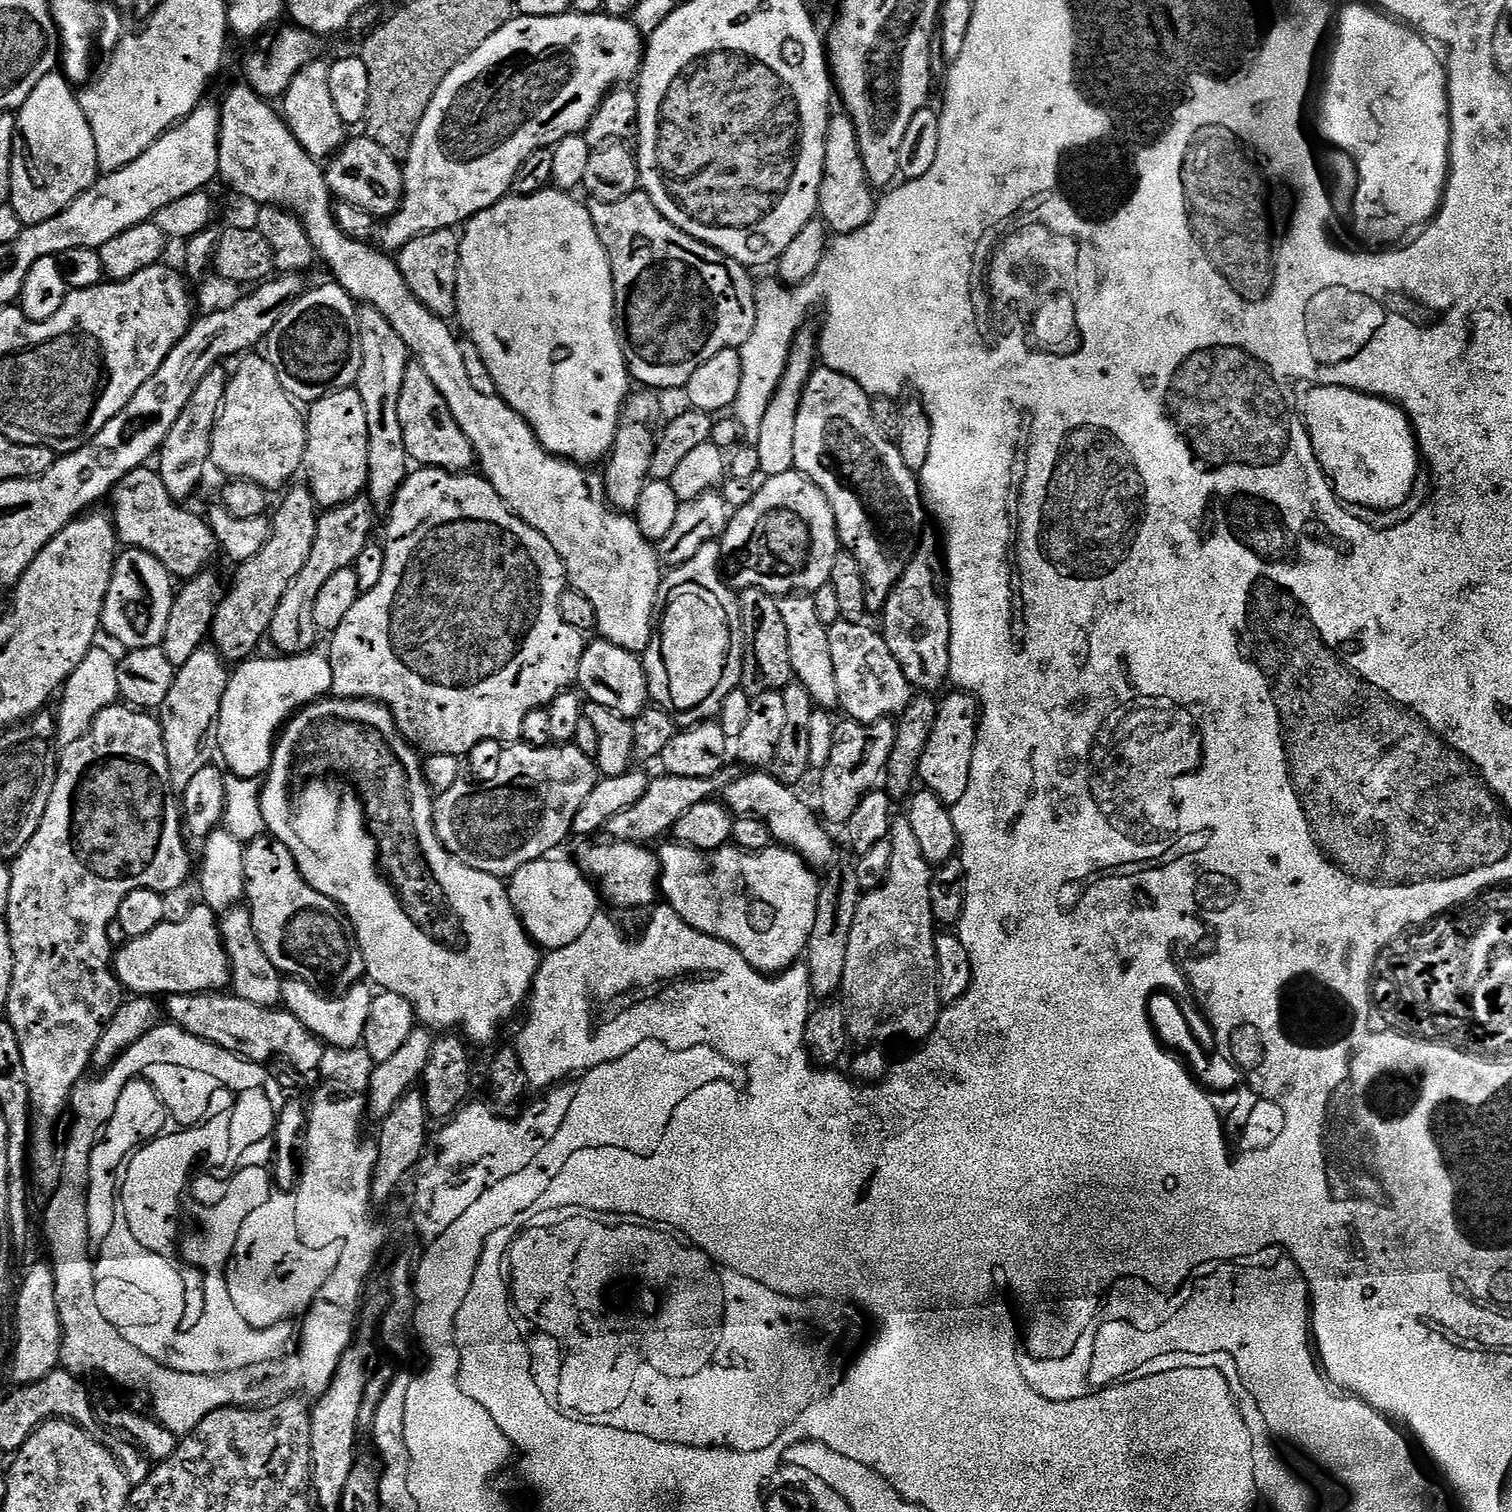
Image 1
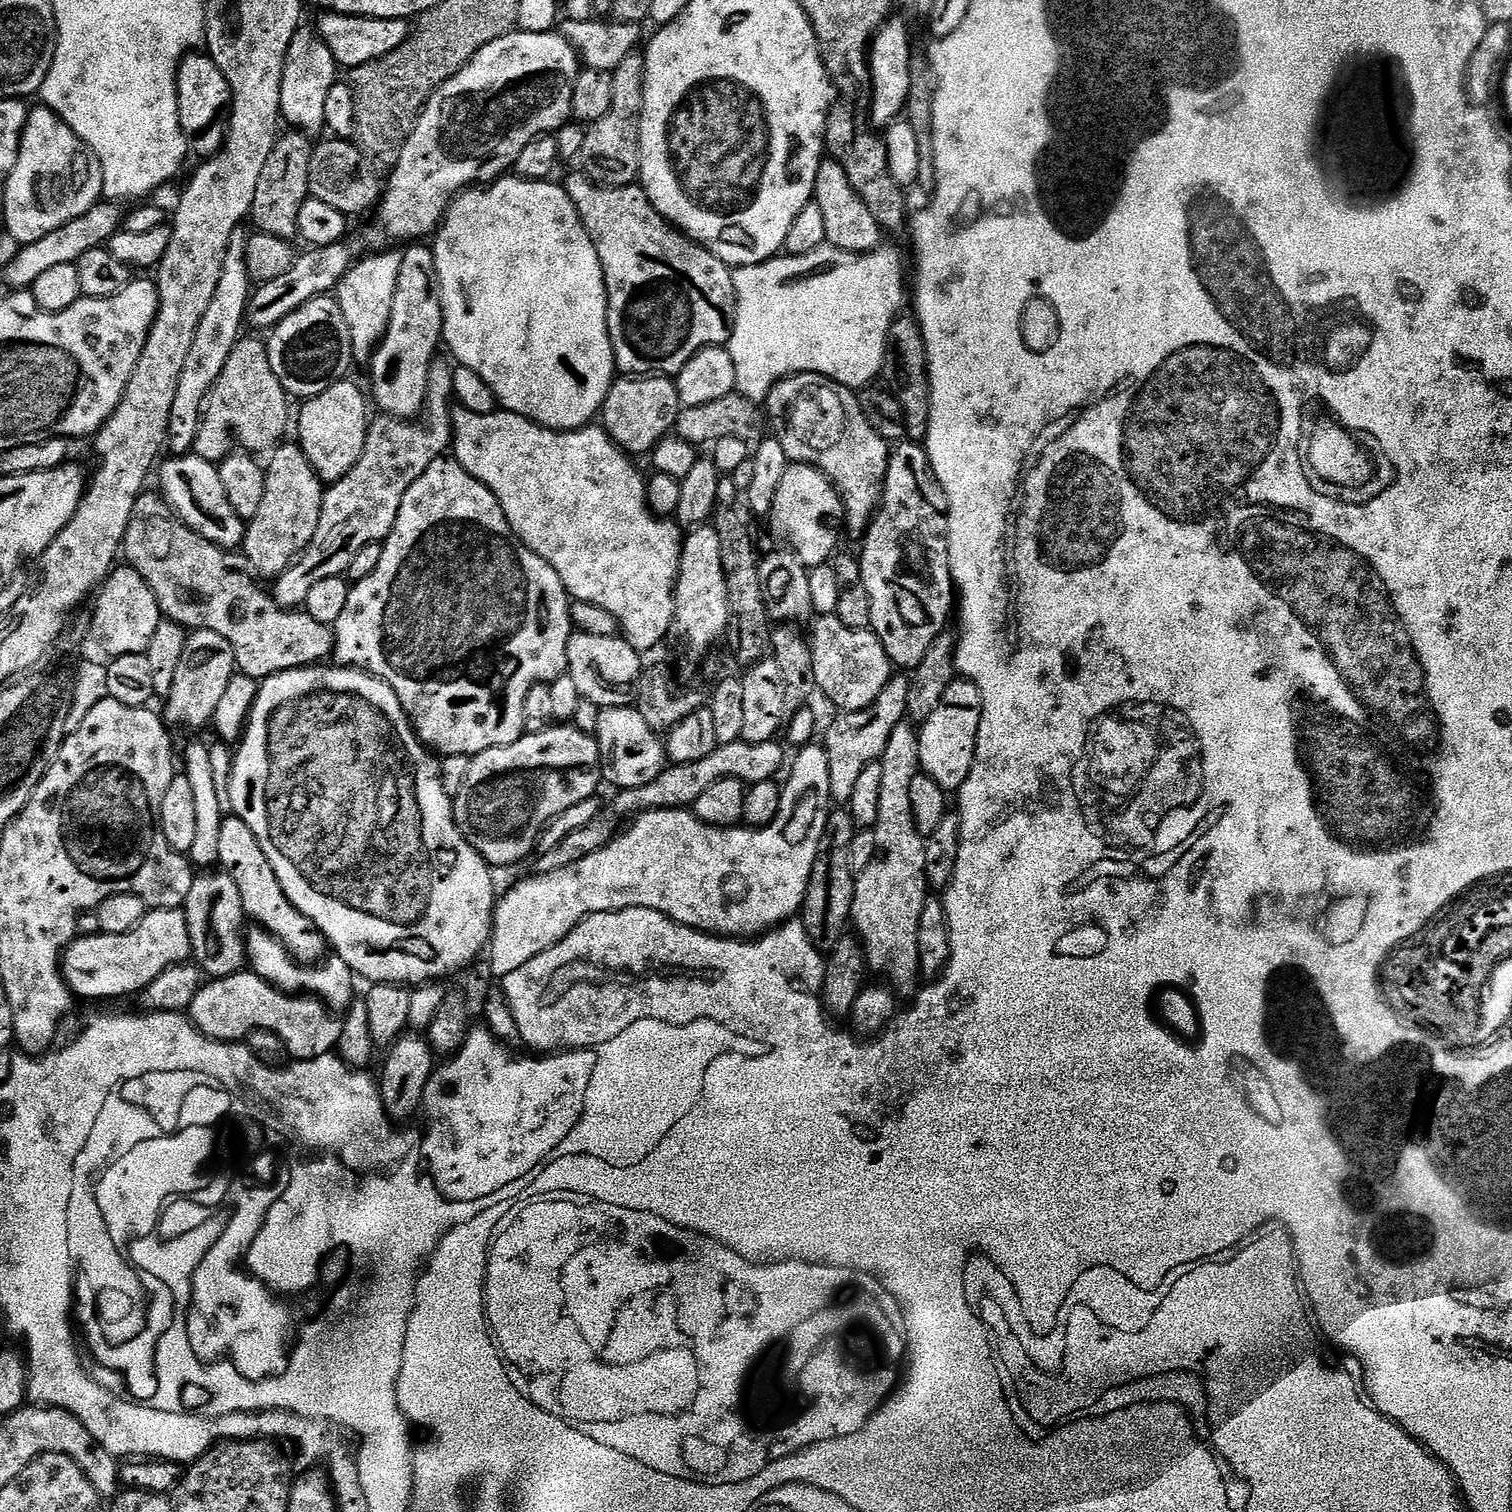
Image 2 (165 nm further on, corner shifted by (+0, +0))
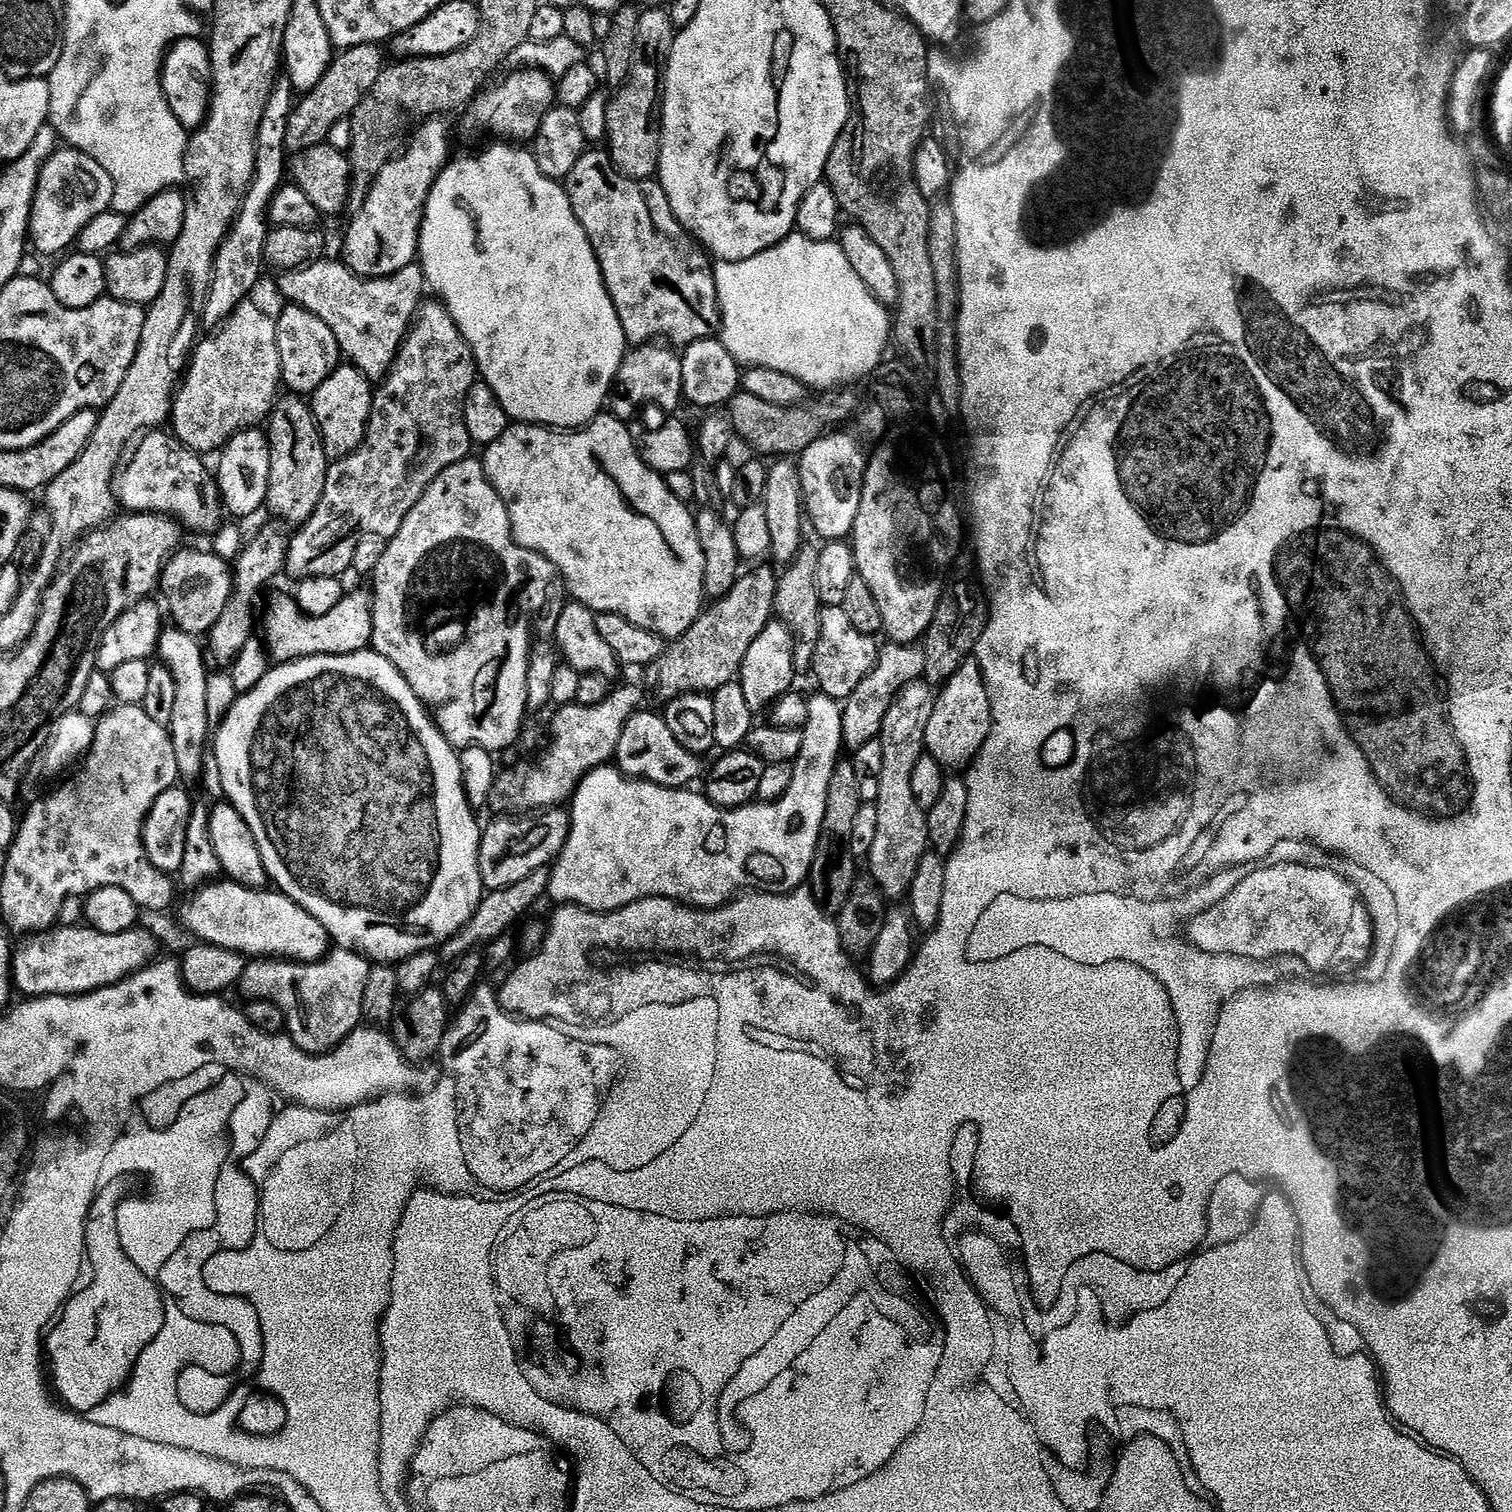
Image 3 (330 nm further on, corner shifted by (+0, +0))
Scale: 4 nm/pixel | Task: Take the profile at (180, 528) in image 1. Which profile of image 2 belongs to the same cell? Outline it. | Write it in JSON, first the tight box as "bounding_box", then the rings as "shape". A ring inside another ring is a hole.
{"bounding_box":[144,502,334,676],"shape":[[[161,502],[156,513],[148,520],[144,528],[144,540],[148,543],[148,552],[156,559],[160,567],[160,576],[172,580],[173,588],[159,589],[160,611],[169,621],[179,624],[185,630],[205,628],[222,634],[236,649],[236,662],[239,671],[245,676],[252,672],[265,672],[267,676],[276,675],[292,668],[306,668],[319,665],[334,652],[334,632],[329,625],[316,620],[304,610],[289,610],[280,607],[273,593],[264,589],[248,573],[249,561],[243,555],[227,548],[220,548],[214,542],[202,537],[193,528],[189,528],[179,515],[171,514],[167,503]]]}

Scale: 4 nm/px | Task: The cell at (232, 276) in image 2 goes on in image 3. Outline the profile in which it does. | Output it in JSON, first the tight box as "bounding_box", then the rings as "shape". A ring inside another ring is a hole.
{"bounding_box":[206,82,294,318],"shape":[[[287,82],[277,83],[272,90],[267,110],[263,114],[263,120],[259,126],[259,138],[256,146],[256,178],[244,200],[227,239],[220,247],[216,255],[215,270],[212,276],[212,286],[206,305],[207,315],[226,318],[234,309],[245,303],[248,294],[255,288],[266,261],[264,259],[265,242],[268,240],[270,222],[268,219],[269,206],[274,196],[285,183],[284,156],[286,157],[286,126],[290,122],[290,114],[294,107],[294,89]]]}

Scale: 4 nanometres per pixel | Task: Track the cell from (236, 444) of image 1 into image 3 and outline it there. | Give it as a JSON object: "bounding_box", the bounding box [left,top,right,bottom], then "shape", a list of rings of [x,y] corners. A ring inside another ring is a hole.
{"bounding_box":[170,303,282,454],"shape":[[[252,303],[240,304],[227,317],[228,325],[217,336],[212,336],[209,340],[201,339],[197,343],[183,377],[182,387],[174,397],[170,417],[171,431],[186,448],[197,454],[219,453],[237,432],[263,425],[277,407],[276,391],[281,391],[282,377],[276,320],[268,317],[258,305]]]}

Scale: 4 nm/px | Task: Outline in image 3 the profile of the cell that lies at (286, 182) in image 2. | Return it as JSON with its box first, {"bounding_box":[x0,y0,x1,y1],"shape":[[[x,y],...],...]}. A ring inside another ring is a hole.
{"bounding_box":[285,44,386,154],"shape":[[[363,44],[357,48],[343,49],[333,59],[326,70],[322,82],[303,97],[304,100],[293,107],[290,122],[286,126],[285,149],[289,153],[299,154],[327,141],[330,130],[339,120],[347,120],[354,109],[362,102],[364,95],[378,82],[380,73],[386,67],[386,59],[375,44]]]}

